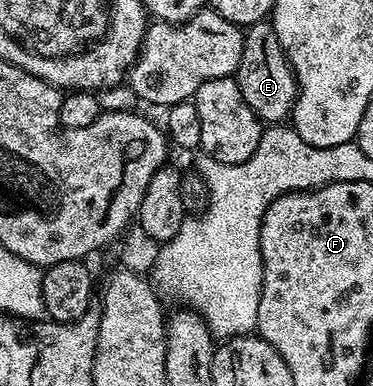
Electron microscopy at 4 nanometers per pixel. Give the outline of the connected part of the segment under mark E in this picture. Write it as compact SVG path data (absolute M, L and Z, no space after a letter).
M270 19L259 20L244 31L241 62L233 78L241 90L241 98L249 102L253 114L257 114L260 121L275 126L290 117L295 109L295 99L299 97L299 83L295 81L295 72Z

